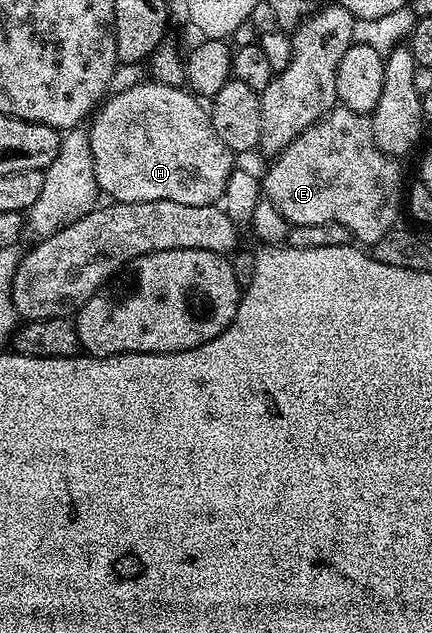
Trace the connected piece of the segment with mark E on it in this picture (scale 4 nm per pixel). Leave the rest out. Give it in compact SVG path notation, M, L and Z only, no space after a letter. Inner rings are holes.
M334 107L333 110L327 115L323 115L311 127L307 127L307 131L303 131L303 135L296 137L282 153L278 153L268 164L269 170L266 171L265 175L263 174L264 200L270 201L288 219L290 226L311 223L343 223L343 227L347 227L347 231L351 231L354 242L360 243L365 247L372 247L375 243L379 243L379 239L383 239L383 235L387 235L395 228L398 224L397 216L403 213L402 162L396 157L389 157L383 151L379 151L379 147L375 143L375 135L373 134L370 118L364 113L356 113L344 107Z

